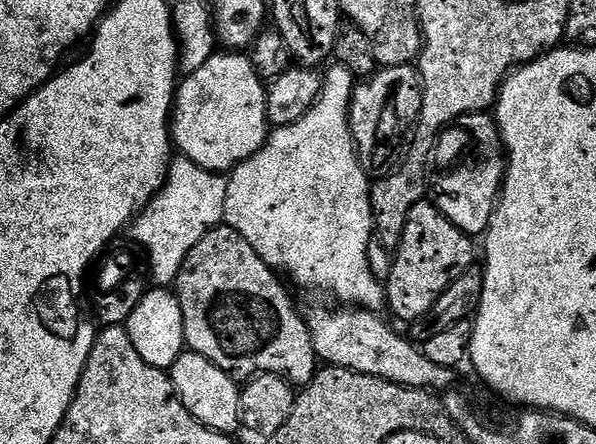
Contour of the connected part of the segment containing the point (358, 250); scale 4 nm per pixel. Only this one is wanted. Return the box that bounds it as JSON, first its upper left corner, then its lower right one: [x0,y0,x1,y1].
[224,63,387,311]

